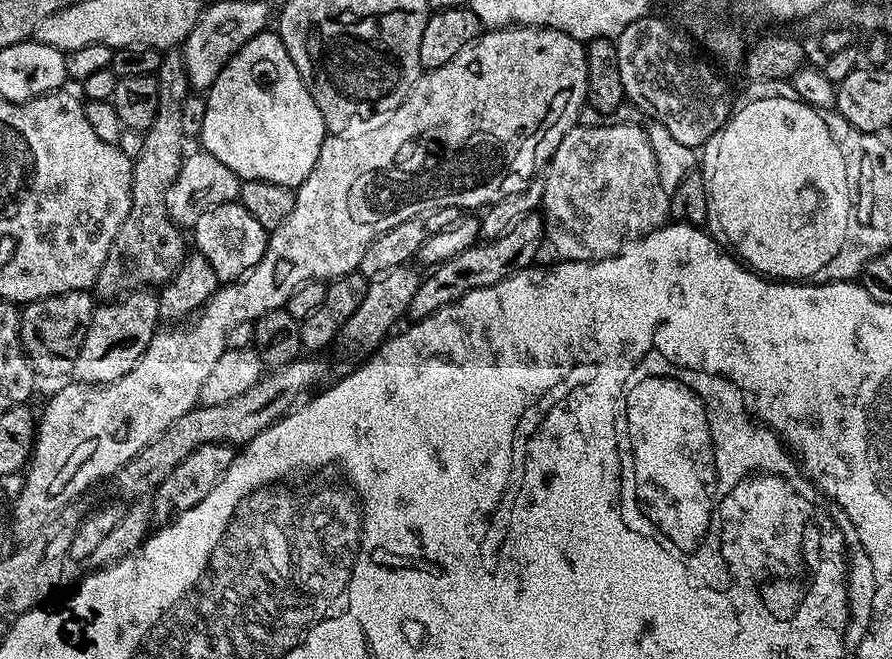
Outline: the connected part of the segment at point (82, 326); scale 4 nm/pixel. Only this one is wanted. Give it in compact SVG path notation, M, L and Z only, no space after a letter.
M91 291L67 292L48 296L45 300L29 300L19 309L20 344L32 371L37 377L49 380L52 386L67 381L72 376L74 362L78 362L78 350L86 338L86 330L92 321L94 296Z

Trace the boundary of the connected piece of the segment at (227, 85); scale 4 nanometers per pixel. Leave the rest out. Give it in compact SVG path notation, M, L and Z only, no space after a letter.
M279 31L259 32L230 58L206 93L206 118L198 140L203 151L230 166L241 181L261 180L295 189L314 170L326 129Z

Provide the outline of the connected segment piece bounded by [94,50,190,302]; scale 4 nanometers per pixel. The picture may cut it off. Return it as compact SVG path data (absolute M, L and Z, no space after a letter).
M176 50L165 51L160 69L154 75L158 82L160 105L154 118L154 126L150 126L148 131L143 133L142 152L132 166L130 214L126 214L126 222L122 222L94 285L95 295L104 296L100 298L108 302L133 290L148 290L153 286L167 284L182 266L186 255L185 233L177 228L166 210L166 196L170 186L174 186L178 178L178 170L186 155L180 103L189 96L190 89L183 55Z

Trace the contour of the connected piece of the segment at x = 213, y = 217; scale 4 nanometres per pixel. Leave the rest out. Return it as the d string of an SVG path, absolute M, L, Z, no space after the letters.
M233 202L206 210L206 214L198 218L194 235L195 251L201 252L206 262L210 262L221 282L231 282L241 279L254 266L258 266L270 234L251 216L250 210L243 208L239 202Z

